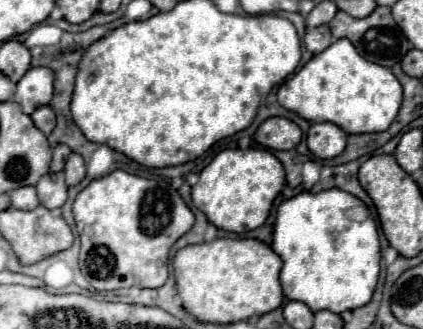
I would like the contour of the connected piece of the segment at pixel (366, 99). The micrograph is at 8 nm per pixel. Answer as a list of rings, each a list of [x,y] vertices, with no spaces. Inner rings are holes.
[[[347,38],[315,54],[301,70],[279,86],[277,100],[283,108],[309,122],[331,122],[347,134],[383,132],[395,120],[403,88],[389,68],[363,60]]]

